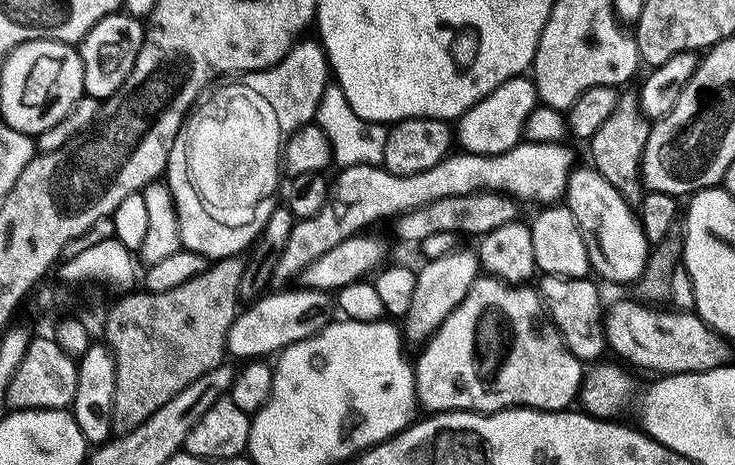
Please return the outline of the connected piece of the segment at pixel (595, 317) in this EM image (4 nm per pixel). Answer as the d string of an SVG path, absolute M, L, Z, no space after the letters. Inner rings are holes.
M544 276L541 281L541 284L538 284L538 291L540 297L544 299L548 319L554 321L556 329L568 344L568 349L582 361L603 361L604 352L609 351L608 335L604 329L606 303L604 304L603 298L600 297L600 288L595 284L597 281L592 278L571 280L561 276Z

